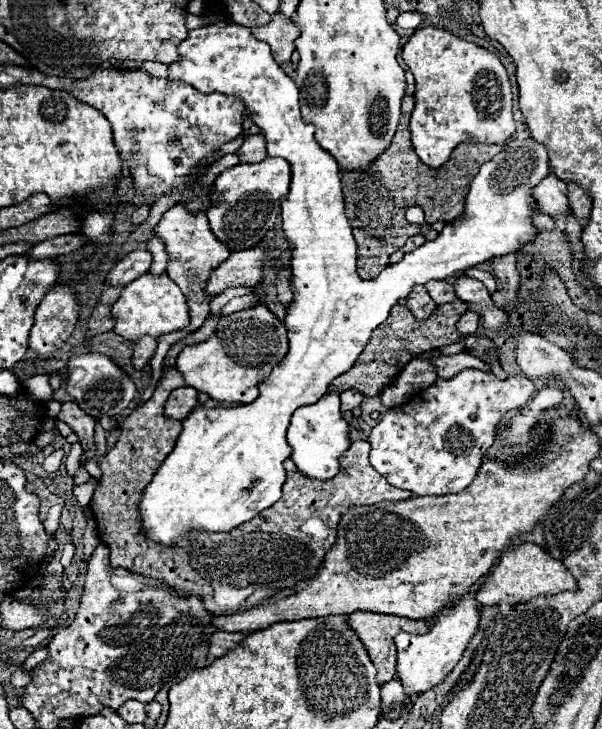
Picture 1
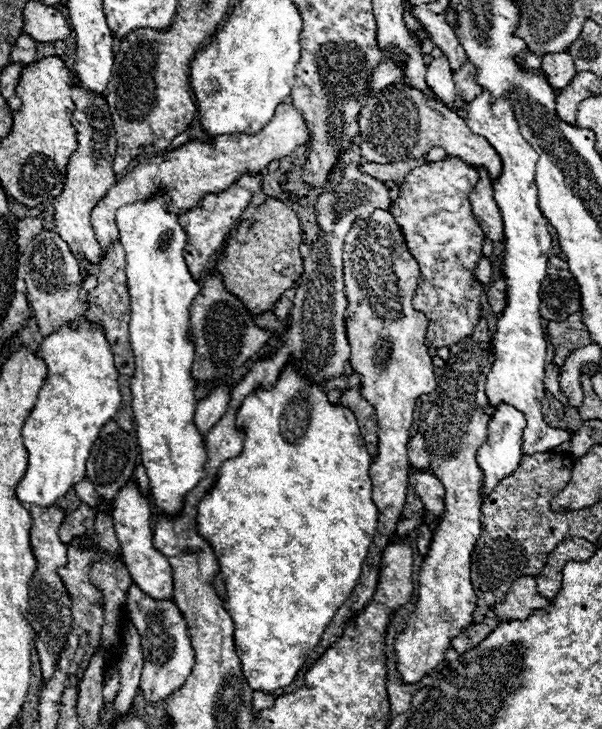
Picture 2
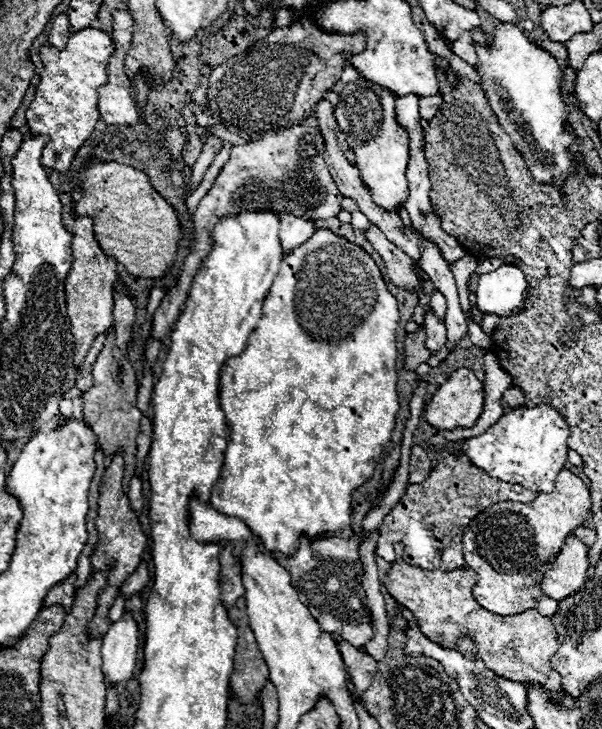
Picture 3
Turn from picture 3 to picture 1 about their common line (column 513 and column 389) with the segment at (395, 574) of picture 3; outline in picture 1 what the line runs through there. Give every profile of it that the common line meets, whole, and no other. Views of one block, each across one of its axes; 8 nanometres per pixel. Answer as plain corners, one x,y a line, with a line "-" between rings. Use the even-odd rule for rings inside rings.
354,612
348,616
348,626
364,644
372,664
376,666
378,684
384,684
396,674
396,644
394,636
400,632
428,632
426,620
410,620
388,614

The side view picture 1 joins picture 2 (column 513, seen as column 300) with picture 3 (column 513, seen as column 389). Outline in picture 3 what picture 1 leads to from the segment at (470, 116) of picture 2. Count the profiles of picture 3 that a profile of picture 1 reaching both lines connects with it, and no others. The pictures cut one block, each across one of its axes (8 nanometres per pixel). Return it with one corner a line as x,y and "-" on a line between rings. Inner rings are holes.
504,264
478,278
476,302
484,314
496,314
500,318
514,316
524,308
526,278
520,268

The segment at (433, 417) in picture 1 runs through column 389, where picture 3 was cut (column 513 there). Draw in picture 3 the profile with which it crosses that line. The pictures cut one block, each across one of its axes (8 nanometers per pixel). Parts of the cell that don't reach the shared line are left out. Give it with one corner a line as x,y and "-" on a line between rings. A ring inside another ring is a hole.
544,404
536,408
520,406
510,414
504,414
484,434
468,438
452,454
466,452
474,466
484,468
490,476
500,478
504,482
516,482
524,488
538,492
552,492
556,474
566,466
568,436
568,424
554,408

